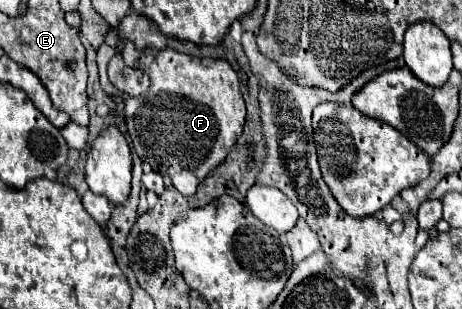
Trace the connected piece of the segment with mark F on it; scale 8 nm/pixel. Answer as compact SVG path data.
M126 41L120 55L128 67L140 67L150 77L150 87L142 97L130 97L108 81L106 67L116 55L116 47L102 45L98 49L100 83L108 95L120 95L126 103L124 119L132 145L142 161L154 171L162 173L172 185L186 197L192 197L200 181L224 163L230 147L242 133L246 107L238 87L238 75L224 59L190 57L170 47L158 49L136 49L132 41Z

